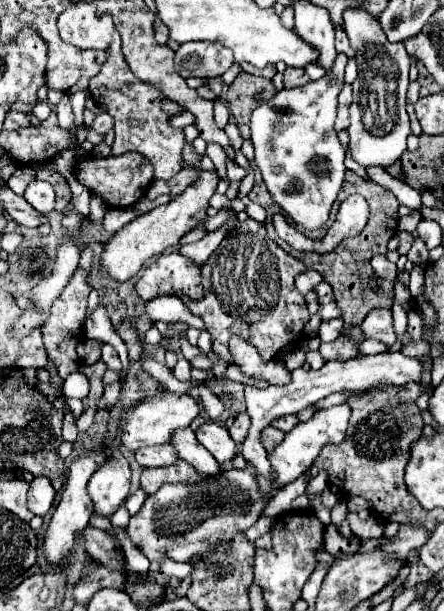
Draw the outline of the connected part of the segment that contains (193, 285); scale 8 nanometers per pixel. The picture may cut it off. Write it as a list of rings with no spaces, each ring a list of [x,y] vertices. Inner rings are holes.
[[[180,252],[162,254],[158,260],[150,262],[142,276],[136,280],[136,294],[142,300],[152,300],[164,292],[186,292],[190,298],[202,296],[200,268],[188,262]]]

